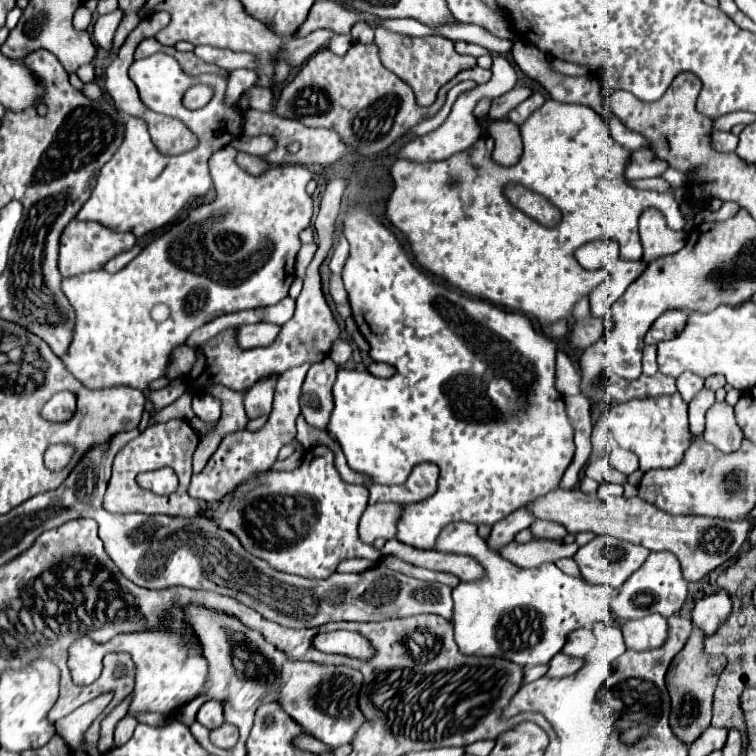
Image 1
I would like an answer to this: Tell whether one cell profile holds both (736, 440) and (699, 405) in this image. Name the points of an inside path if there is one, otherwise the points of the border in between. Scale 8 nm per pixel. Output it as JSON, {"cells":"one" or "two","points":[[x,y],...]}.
{"cells":"two","points":[[702,438],[706,428],[706,413],[709,411],[709,408],[716,402]]}

